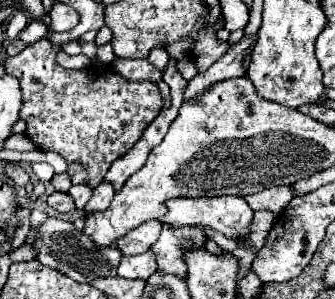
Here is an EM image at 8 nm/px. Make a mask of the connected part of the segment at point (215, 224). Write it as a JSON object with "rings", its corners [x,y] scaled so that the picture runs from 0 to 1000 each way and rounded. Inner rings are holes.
{"rings":[[[645,656],[645,662],[513,662],[496,682],[501,709],[478,729],[484,749],[507,749],[507,756],[633,756],[639,769],[651,769],[657,783],[716,803],[746,789],[746,736],[752,736],[752,702],[746,689],[710,662],[710,656]]]}

